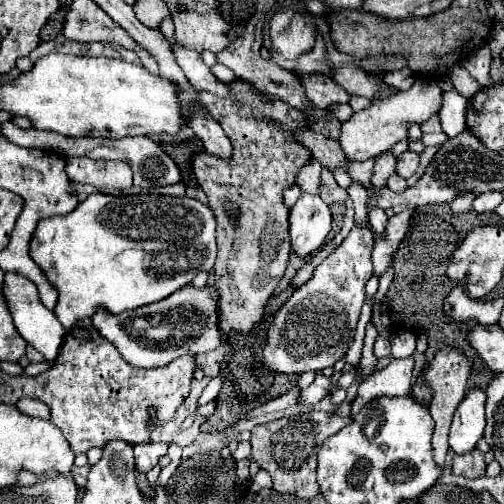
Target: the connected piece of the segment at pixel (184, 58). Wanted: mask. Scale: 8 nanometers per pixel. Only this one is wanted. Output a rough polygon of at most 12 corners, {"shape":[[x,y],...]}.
{"shape":[[175,46],[177,64],[195,90],[227,94],[197,52]]}

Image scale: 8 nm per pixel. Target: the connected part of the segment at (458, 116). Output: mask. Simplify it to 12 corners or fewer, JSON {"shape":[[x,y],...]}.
{"shape":[[455,90],[443,94],[439,112],[443,132],[465,132],[469,102]]}

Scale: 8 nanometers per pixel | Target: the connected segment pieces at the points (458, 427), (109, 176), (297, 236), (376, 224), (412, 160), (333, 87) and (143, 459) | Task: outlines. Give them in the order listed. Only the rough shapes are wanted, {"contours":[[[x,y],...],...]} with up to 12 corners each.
{"contours":[[[467,390],[449,430],[455,454],[483,438],[485,392]],[[67,158],[73,184],[99,190],[133,186],[125,162]],[[303,192],[289,214],[291,248],[315,252],[331,230],[331,210]],[[375,206],[369,210],[369,222],[381,236],[387,224],[387,214]],[[403,152],[397,160],[397,174],[411,178],[419,168],[419,154]],[[321,74],[301,78],[315,110],[349,104],[351,96]],[[165,442],[135,446],[137,470],[147,474],[167,454]]]}

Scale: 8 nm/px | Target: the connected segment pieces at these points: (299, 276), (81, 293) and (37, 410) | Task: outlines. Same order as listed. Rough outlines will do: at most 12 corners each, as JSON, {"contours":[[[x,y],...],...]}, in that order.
{"contours":[[[307,262],[291,280],[291,286],[303,286],[315,272]],[[93,192],[41,220],[31,258],[69,330],[211,272],[215,216]],[[29,398],[17,408],[35,418],[49,418],[49,408],[41,400]]]}

